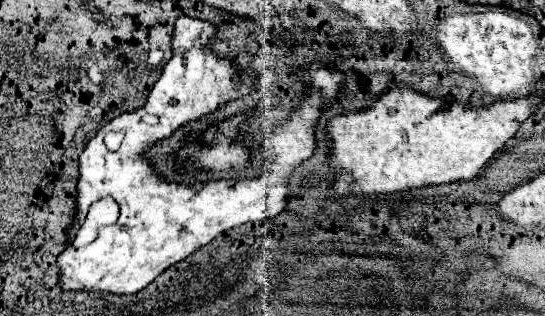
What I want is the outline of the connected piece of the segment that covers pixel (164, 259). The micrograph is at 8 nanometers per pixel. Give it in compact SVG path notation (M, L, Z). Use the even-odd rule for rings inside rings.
M179 16L173 34L173 58L163 68L163 74L151 88L143 108L123 112L121 116L107 122L81 152L75 216L67 236L73 238L73 232L83 224L89 206L103 196L111 196L117 202L121 214L115 224L101 226L99 236L85 246L73 246L73 242L67 240L65 250L57 256L57 286L61 292L135 294L153 282L163 270L209 244L225 230L247 222L273 218L285 208L291 170L307 160L315 150L313 126L319 118L319 108L327 100L337 98L339 86L343 82L343 76L337 70L325 68L321 64L311 64L301 70L305 82L313 84L309 86L309 94L303 106L293 112L289 122L273 128L271 134L263 134L263 152L267 160L263 176L213 180L203 186L185 186L159 178L151 170L149 162L141 156L141 152L147 150L153 142L171 136L171 132L175 132L179 126L215 112L221 104L237 98L233 88L233 76L237 74L237 68L229 60L217 58L217 54L209 50L209 38L213 36L213 24ZM107 132L125 134L123 142L115 150L107 148L105 144Z

